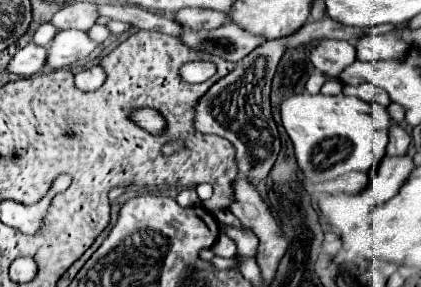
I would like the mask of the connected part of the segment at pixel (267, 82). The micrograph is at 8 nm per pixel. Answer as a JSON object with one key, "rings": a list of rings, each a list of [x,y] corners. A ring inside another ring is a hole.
{"rings":[[[323,17],[319,21],[307,21],[301,29],[295,31],[295,35],[287,35],[281,39],[271,39],[261,43],[261,47],[255,47],[245,59],[241,59],[231,73],[221,77],[215,85],[209,87],[209,91],[197,101],[195,105],[195,119],[193,129],[197,133],[215,133],[219,137],[225,137],[235,147],[235,159],[237,159],[237,171],[239,177],[261,181],[271,171],[277,153],[279,153],[279,133],[277,125],[271,117],[271,105],[269,105],[269,93],[271,93],[271,79],[275,75],[277,63],[289,47],[307,45],[311,41],[321,39],[345,39],[355,41],[357,37],[371,33],[371,29],[357,29],[345,27],[329,17]]]}

